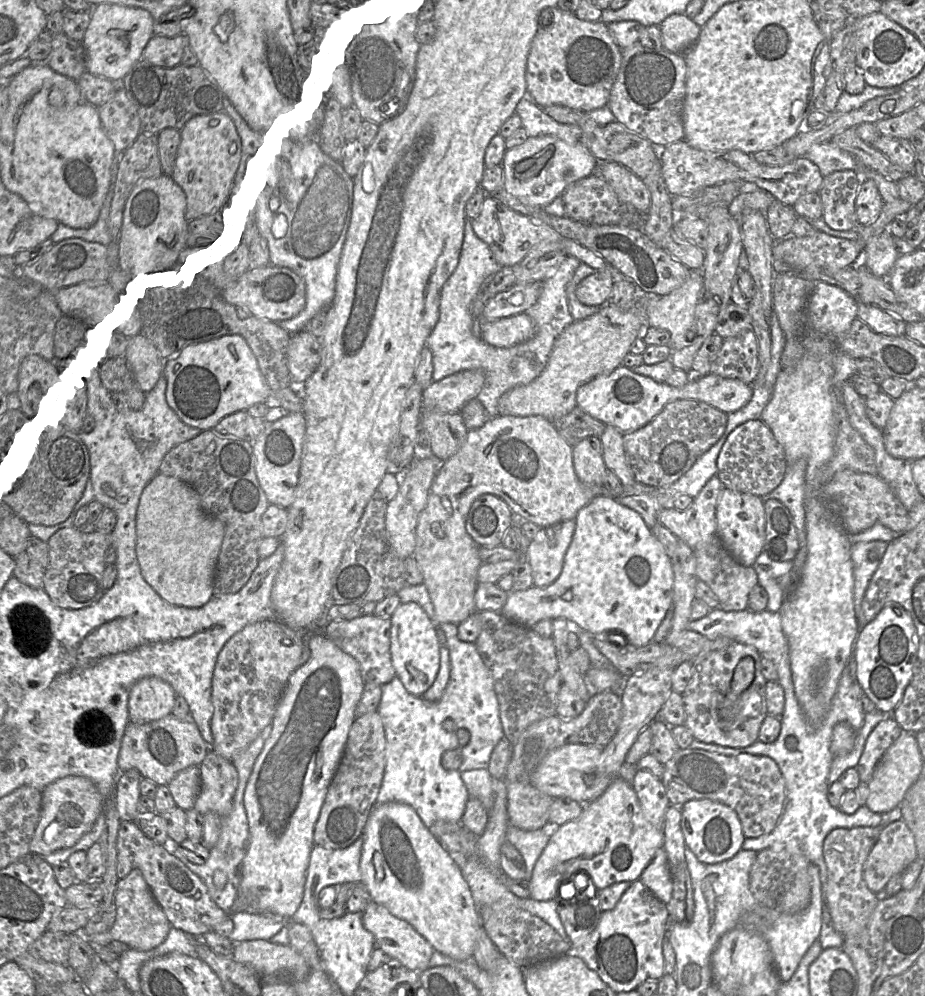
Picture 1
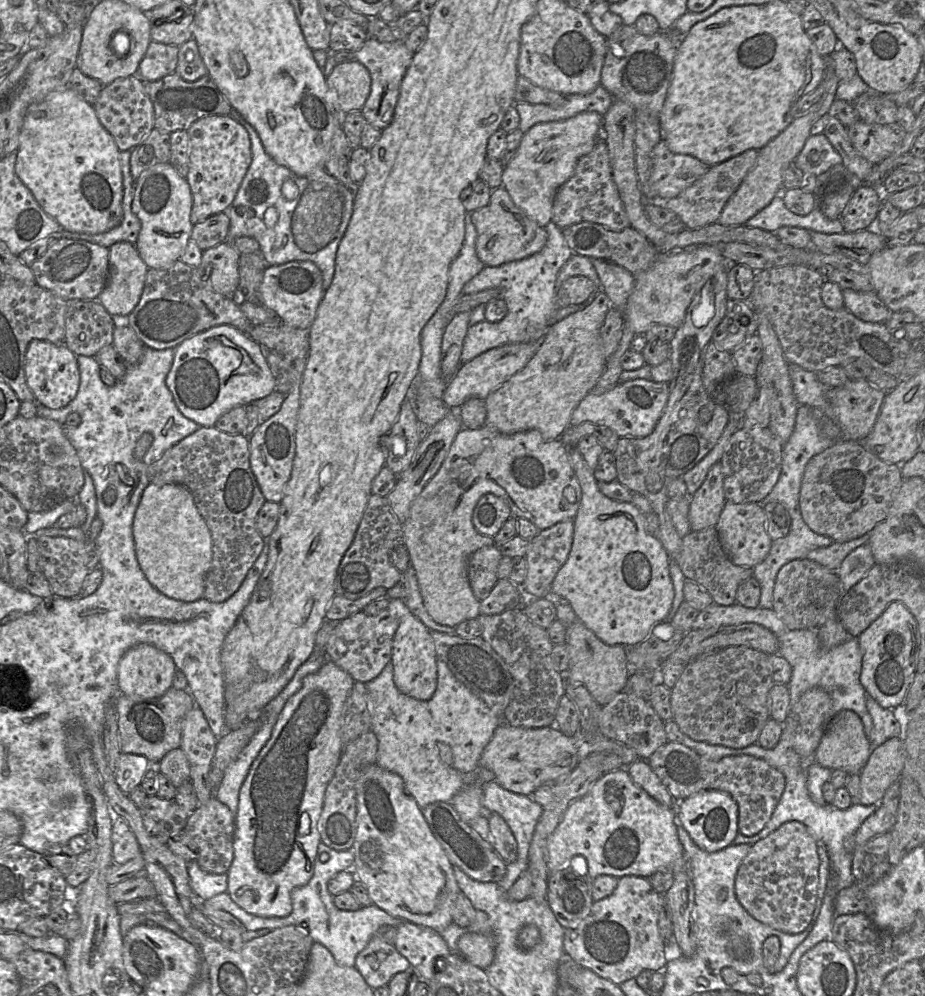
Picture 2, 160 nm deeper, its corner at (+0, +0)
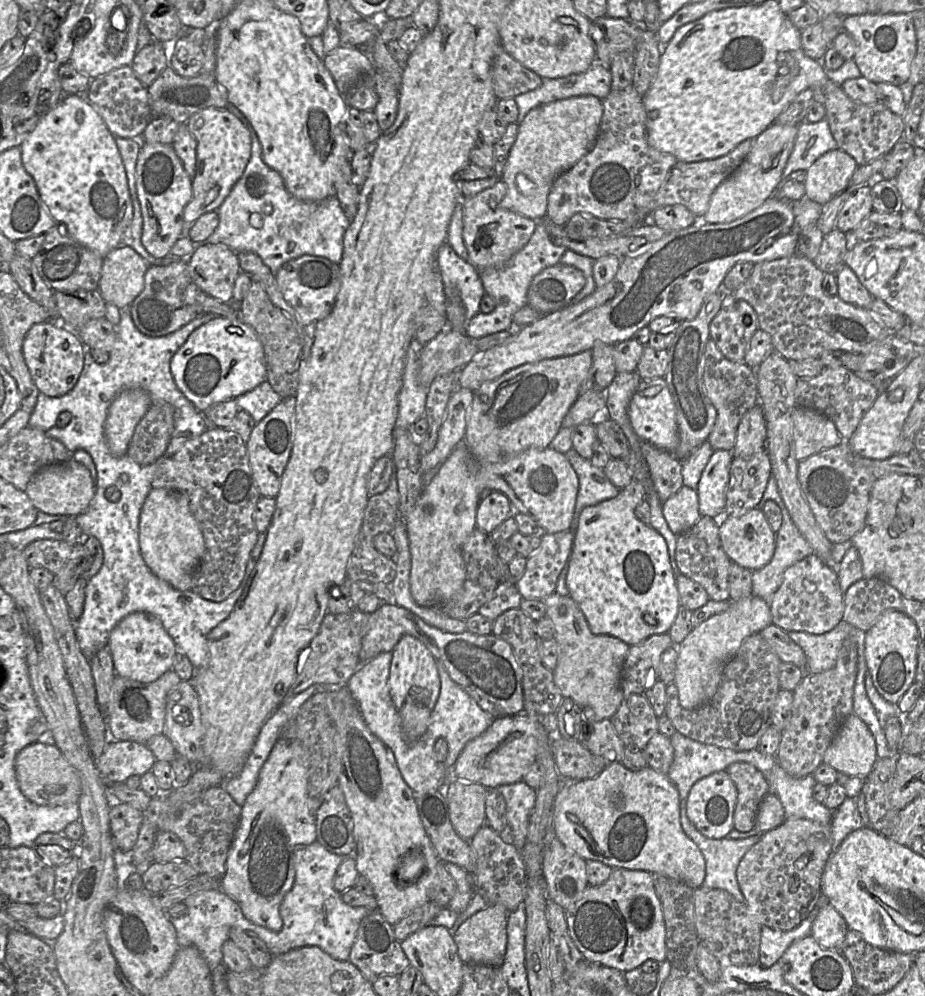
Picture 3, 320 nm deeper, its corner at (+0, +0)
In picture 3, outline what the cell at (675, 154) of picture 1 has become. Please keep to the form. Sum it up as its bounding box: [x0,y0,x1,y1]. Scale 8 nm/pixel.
[547,84,678,226]

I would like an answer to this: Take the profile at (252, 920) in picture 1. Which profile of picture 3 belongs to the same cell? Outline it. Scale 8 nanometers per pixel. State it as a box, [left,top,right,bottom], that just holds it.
[169,890,264,980]

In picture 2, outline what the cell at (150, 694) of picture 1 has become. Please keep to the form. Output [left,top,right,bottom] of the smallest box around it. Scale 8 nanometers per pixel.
[117,644,176,700]

